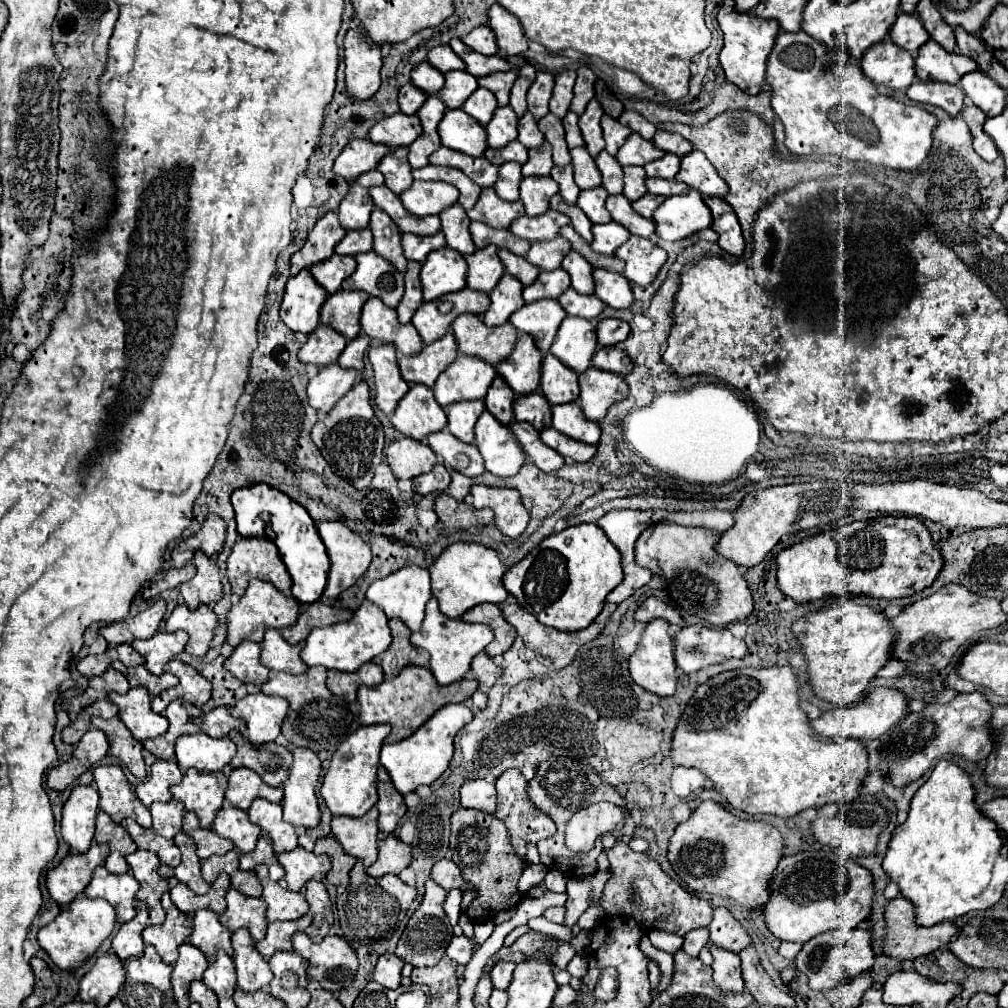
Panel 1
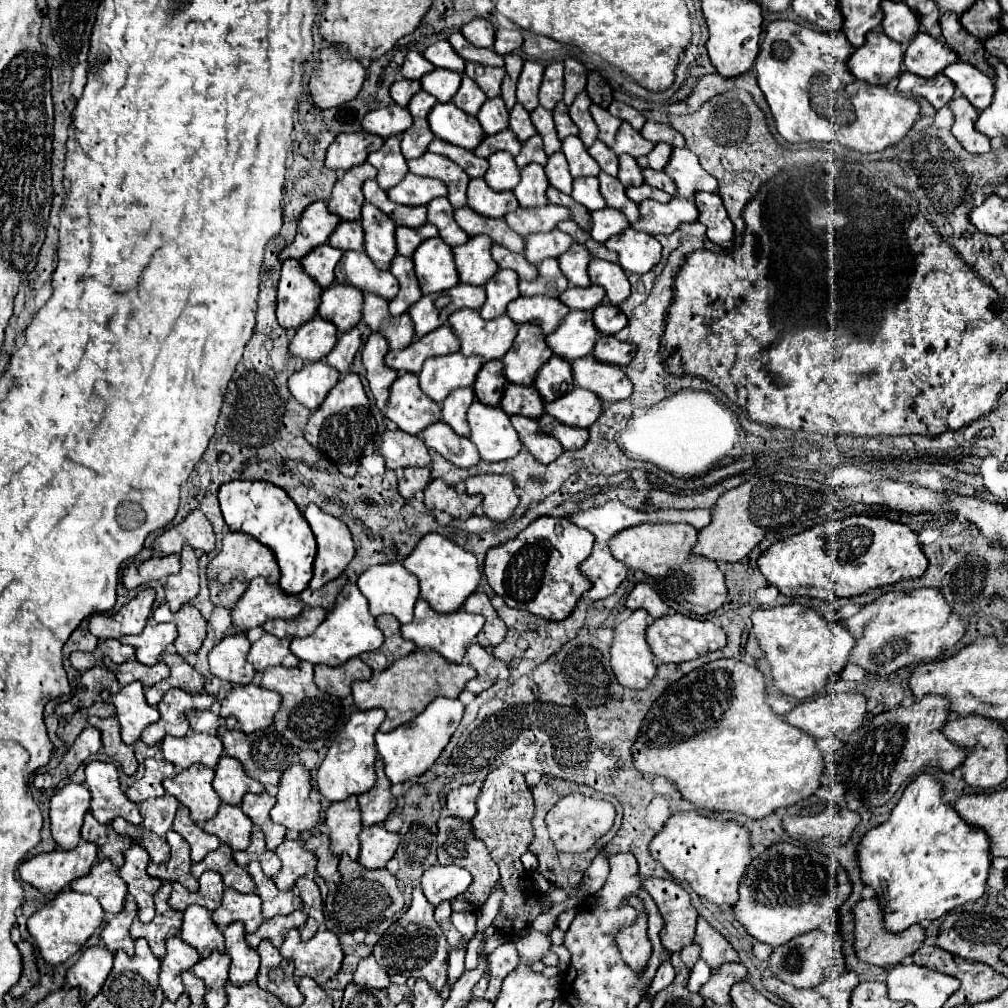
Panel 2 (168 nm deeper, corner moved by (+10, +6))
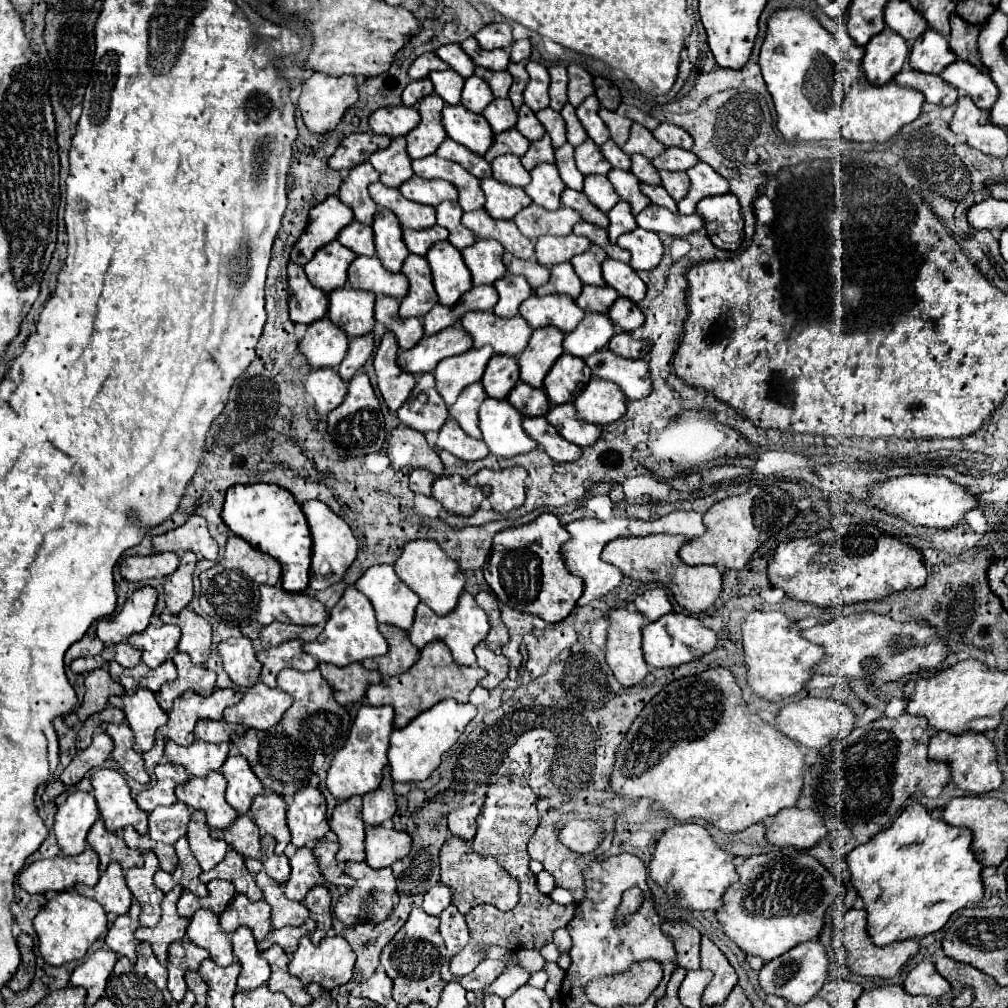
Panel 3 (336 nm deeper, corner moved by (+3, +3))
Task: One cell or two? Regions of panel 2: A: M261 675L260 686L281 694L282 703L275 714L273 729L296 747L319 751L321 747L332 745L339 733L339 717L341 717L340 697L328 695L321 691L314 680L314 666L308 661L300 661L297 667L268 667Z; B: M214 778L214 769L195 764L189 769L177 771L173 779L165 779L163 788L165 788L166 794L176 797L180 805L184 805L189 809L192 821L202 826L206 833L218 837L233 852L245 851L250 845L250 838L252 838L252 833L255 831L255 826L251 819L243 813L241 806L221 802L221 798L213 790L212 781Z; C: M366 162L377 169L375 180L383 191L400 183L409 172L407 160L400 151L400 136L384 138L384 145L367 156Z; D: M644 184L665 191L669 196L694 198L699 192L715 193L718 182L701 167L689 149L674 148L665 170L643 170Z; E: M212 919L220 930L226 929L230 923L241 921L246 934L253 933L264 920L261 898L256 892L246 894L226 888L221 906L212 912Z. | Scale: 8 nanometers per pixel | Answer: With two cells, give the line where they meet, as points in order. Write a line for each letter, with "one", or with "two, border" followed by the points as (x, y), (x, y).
A: one
B: two, border (221, 802), (216, 812), (203, 826)
C: one
D: two, border (665, 170), (664, 172), (674, 183), (676, 195)
E: one

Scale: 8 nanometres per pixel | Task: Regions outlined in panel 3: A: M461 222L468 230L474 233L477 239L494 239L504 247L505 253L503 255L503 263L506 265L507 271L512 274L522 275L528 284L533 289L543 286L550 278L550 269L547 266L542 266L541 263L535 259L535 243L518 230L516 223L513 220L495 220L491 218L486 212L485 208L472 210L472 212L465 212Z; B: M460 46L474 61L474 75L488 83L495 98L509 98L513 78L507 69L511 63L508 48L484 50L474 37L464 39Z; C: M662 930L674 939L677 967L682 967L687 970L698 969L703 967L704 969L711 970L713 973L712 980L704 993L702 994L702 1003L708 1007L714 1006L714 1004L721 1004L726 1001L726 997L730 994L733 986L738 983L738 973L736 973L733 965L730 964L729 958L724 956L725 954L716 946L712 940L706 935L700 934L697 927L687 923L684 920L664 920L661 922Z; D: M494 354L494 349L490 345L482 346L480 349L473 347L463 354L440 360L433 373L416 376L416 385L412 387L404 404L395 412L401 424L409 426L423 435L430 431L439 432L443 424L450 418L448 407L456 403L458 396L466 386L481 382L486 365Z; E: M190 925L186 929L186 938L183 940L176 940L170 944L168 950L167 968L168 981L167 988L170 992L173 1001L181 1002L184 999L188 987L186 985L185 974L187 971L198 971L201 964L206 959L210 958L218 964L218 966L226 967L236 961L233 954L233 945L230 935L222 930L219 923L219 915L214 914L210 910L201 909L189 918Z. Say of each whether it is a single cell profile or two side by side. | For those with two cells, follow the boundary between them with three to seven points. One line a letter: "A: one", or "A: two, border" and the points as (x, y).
A: two, border (505, 252), (507, 251), (523, 259), (533, 256)
B: two, border (475, 65), (481, 65), (494, 70), (507, 69)
C: two, border (701, 936), (700, 951), (701, 966)
D: two, border (433, 373), (434, 387), (447, 407)
E: two, border (186, 938), (203, 947), (208, 952), (209, 957)

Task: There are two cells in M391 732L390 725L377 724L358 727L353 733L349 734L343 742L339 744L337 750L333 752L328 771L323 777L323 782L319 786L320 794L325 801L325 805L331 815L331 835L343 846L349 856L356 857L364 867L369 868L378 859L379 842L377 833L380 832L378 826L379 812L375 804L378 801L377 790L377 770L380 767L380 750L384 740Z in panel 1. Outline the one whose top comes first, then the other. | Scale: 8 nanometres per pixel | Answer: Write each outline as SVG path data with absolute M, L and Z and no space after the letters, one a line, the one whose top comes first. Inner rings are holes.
M386 724L358 727L333 752L328 771L319 786L321 797L323 797L331 815L335 817L363 817L377 804L377 770L380 767L380 750L390 732L391 727Z
M373 806L363 817L333 816L331 820L331 835L349 856L356 857L366 868L378 859L378 816L379 812Z

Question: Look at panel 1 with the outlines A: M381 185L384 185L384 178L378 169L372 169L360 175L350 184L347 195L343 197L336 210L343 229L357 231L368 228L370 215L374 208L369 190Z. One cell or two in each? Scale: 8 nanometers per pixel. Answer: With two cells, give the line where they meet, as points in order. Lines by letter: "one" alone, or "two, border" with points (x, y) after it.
A: one

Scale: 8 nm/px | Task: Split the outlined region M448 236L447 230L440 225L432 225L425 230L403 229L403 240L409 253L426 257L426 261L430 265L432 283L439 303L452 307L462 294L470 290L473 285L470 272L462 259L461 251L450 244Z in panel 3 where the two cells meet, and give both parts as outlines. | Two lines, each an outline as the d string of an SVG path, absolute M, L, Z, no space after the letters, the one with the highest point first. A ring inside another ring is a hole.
M432 225L425 230L403 229L403 240L409 253L425 257L432 245L447 240L449 233L443 226Z
M447 239L435 242L425 257L430 265L432 283L439 303L454 306L462 294L473 287L461 251Z

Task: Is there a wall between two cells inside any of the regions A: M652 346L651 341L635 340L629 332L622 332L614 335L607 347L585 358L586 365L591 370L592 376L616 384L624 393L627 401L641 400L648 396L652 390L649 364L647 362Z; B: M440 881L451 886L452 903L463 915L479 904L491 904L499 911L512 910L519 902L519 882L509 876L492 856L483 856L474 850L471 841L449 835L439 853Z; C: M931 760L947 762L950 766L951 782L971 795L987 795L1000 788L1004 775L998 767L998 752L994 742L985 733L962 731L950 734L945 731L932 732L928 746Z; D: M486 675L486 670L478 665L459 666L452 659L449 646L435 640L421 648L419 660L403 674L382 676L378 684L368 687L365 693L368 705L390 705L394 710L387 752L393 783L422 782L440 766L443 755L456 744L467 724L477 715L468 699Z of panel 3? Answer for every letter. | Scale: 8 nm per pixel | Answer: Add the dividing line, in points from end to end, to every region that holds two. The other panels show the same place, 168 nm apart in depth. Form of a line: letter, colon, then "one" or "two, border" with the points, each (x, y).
A: two, border (607, 346), (616, 356), (629, 359), (646, 359)
B: one
C: one
D: two, border (467, 703), (452, 698), (441, 699), (416, 715), (402, 727), (393, 729)

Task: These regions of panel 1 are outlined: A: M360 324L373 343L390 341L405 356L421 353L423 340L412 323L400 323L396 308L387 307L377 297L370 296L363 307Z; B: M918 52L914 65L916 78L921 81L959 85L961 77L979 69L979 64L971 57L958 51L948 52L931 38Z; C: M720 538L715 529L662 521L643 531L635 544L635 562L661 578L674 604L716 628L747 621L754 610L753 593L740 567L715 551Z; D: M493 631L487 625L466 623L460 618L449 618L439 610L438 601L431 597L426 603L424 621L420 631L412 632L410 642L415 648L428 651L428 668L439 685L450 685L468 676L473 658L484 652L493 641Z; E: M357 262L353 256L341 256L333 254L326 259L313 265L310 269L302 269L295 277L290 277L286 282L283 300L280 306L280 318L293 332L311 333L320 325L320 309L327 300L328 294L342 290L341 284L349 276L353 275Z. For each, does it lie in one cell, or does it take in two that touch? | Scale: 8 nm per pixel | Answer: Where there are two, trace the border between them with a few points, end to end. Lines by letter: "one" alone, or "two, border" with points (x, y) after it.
A: one
B: one
C: one
D: one
E: two, border (309, 269), (310, 274), (328, 293)

